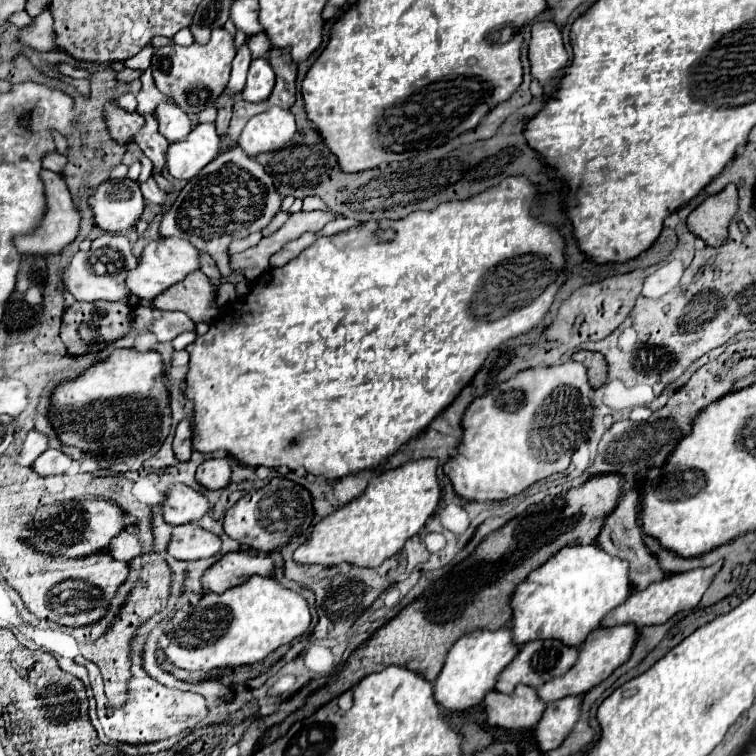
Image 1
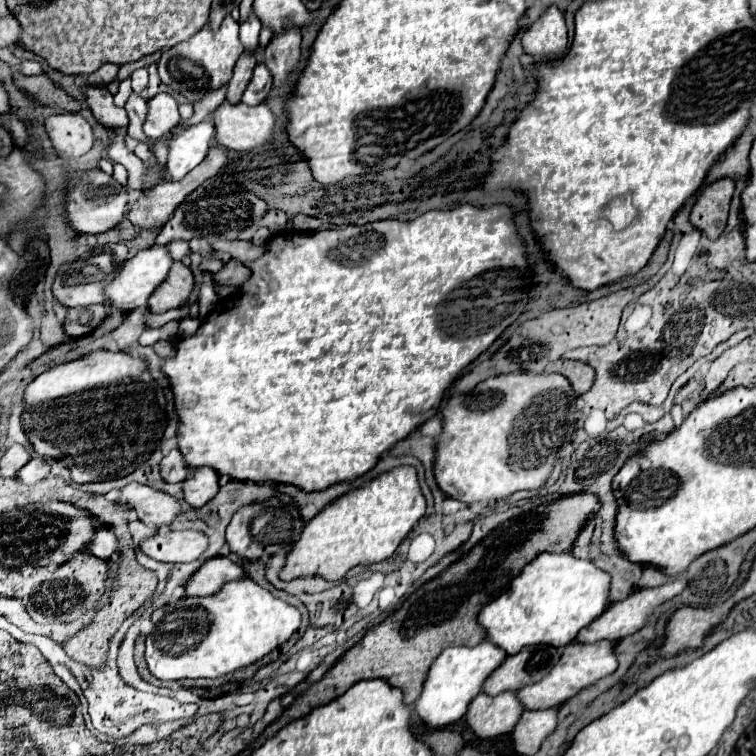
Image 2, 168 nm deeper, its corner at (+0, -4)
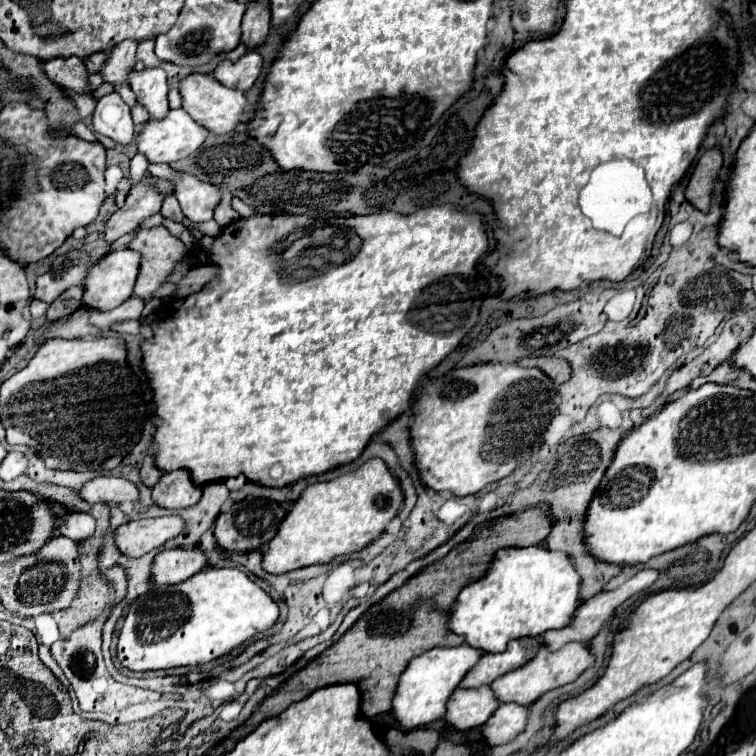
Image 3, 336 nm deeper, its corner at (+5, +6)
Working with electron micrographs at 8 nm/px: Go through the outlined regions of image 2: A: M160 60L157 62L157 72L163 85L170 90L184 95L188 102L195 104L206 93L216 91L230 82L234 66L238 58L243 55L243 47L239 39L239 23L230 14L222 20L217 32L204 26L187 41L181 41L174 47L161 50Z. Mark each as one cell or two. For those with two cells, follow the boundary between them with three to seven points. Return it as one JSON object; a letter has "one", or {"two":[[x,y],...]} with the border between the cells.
{"A":"one"}

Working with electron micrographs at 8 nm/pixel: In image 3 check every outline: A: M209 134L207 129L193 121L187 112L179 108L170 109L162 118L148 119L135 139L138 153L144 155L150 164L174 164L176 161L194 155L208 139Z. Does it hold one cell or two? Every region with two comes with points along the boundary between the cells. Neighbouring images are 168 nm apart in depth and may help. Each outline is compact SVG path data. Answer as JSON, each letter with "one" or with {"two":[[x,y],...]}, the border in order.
{"A":"one"}

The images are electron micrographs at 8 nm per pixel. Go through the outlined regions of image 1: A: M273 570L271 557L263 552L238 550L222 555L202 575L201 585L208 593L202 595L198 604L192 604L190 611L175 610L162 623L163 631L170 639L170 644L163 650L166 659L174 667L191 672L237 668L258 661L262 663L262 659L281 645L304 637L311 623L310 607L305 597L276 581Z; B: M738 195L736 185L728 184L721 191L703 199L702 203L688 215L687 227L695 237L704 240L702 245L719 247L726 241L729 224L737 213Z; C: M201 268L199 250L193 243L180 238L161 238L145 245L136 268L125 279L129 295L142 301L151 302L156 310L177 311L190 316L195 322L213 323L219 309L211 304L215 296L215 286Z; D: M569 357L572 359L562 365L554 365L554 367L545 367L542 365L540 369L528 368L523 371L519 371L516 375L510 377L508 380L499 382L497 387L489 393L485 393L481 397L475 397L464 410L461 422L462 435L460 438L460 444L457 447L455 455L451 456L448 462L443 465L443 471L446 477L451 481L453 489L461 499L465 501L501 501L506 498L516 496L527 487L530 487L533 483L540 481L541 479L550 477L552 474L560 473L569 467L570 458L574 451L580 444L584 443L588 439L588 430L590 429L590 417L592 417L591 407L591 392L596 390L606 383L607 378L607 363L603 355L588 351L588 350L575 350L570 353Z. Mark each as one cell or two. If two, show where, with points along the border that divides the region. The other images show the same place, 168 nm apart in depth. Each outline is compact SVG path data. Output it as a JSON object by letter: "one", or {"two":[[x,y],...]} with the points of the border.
{"A":{"two":[[272,576],[254,574],[240,584],[232,586],[221,593],[208,592]]},"B":"one","C":{"two":[[198,270],[192,270],[180,281],[163,290],[151,302]]},"D":{"two":[[572,360],[578,361],[585,368],[587,383],[593,389]]}}

